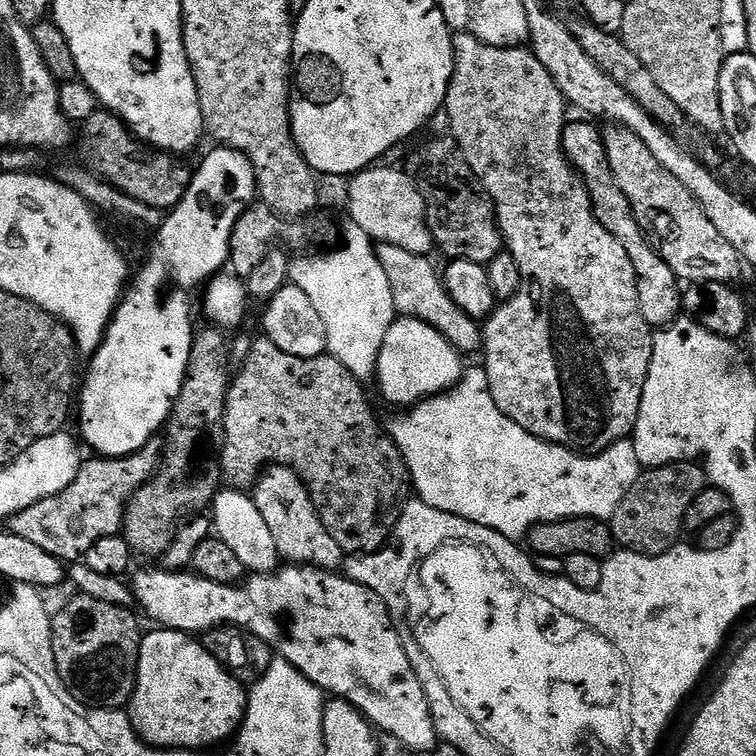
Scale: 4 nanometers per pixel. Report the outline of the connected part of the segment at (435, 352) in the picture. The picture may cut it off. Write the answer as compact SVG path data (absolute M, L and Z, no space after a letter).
M397 318L388 327L382 342L380 357L376 363L375 383L380 383L380 392L388 404L411 406L429 396L439 396L454 387L466 371L462 353L434 326L421 320Z

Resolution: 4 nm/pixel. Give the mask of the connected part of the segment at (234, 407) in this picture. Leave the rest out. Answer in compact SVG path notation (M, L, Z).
M258 338L252 340L252 349L247 358L239 365L240 373L235 373L228 390L228 399L224 402L224 446L220 449L220 470L223 479L227 481L233 489L248 490L255 485L258 477L264 469L274 465L281 464L284 468L292 468L302 478L302 482L308 487L308 493L312 495L314 506L334 542L346 554L363 554L366 552L379 552L381 548L389 543L390 537L395 533L396 524L400 521L400 515L404 505L410 499L410 489L412 488L412 475L408 472L406 462L398 450L398 446L388 434L388 429L376 417L376 412L372 409L372 404L368 401L368 396L364 393L365 385L342 366L330 355L315 356L314 358L298 358L294 354L286 354L286 350L278 350L274 342L267 338Z

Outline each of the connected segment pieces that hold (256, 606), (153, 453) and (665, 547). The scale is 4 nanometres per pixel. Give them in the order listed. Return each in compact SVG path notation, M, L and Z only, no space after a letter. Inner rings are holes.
M160 566L134 576L130 587L135 603L140 603L139 611L157 620L160 628L189 634L203 634L225 626L247 628L270 645L279 659L290 662L290 666L317 684L321 692L350 701L383 735L398 738L398 742L417 754L431 753L436 747L438 737L426 690L402 646L388 607L374 590L335 571L307 566L281 566L275 572L252 574L235 584L220 584L188 570L170 572Z
M153 438L146 442L142 450L129 456L85 459L76 480L70 482L62 494L42 498L42 502L34 502L34 506L11 516L11 532L32 540L60 561L83 561L86 550L90 550L98 538L117 535L123 529L128 500L138 488L156 475L161 455L161 441Z
M677 462L660 468L641 471L638 482L630 486L626 498L618 502L610 527L612 539L621 549L637 552L643 556L657 556L668 552L677 543L680 532L685 531L684 519L690 502L706 486L706 473L699 463Z

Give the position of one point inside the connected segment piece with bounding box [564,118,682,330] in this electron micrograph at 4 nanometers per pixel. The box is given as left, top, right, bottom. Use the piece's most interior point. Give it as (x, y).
(660, 293)

